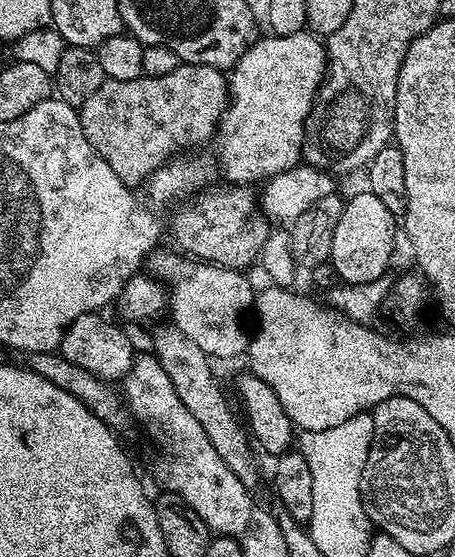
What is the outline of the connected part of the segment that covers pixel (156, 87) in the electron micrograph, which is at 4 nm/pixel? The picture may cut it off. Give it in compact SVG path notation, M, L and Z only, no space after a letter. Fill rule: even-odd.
M182 63L171 75L111 81L106 79L87 99L87 103L79 106L83 135L91 143L91 147L123 179L130 187L137 187L140 181L148 182L158 169L165 168L184 149L192 145L201 145L204 141L214 140L217 126L221 123L221 115L227 104L227 81L222 70L216 65L187 65Z

